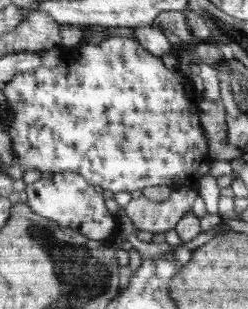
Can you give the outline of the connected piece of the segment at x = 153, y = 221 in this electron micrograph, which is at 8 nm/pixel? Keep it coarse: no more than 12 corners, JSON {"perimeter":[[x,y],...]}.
{"perimeter":[[171,190],[166,201],[142,195],[125,206],[133,230],[165,233],[192,210],[197,192]]}

